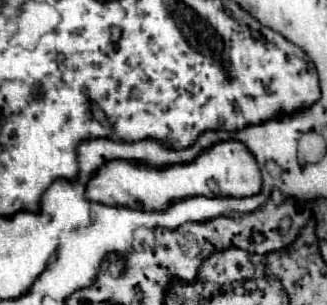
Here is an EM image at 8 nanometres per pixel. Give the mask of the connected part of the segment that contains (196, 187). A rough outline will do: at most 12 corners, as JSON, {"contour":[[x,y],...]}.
{"contour":[[241,141],[189,163],[101,165],[89,201],[163,209],[193,195],[247,197],[261,171]]}

